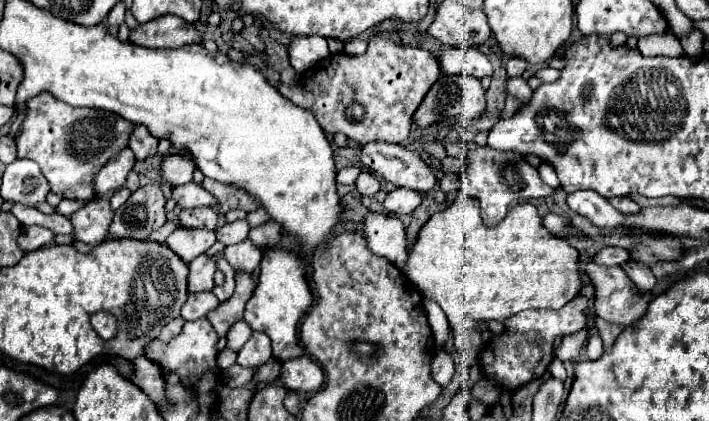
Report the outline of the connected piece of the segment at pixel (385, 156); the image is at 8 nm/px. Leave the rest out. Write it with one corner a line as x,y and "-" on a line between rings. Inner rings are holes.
368,143
362,147
362,163
372,173
384,177
394,185
406,185
420,193
434,189
436,175
432,167
422,161
420,153
404,145

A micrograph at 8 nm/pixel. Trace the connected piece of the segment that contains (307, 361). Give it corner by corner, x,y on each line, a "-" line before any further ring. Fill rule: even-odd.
302,355
282,365
280,381
292,391
314,393
324,383
324,371
314,359
310,359
308,355

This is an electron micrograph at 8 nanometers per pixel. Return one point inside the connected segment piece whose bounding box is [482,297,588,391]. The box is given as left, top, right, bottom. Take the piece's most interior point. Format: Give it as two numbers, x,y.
523,353

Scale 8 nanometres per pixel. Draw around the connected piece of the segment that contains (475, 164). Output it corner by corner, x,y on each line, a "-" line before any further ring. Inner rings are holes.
464,143
466,147
466,175
464,175
464,193
476,197
482,205
482,221
488,227
500,223
510,207
510,201
516,199
544,199
554,193
552,187
542,183
538,171
528,165
514,151
496,151
492,147
480,147
476,143

